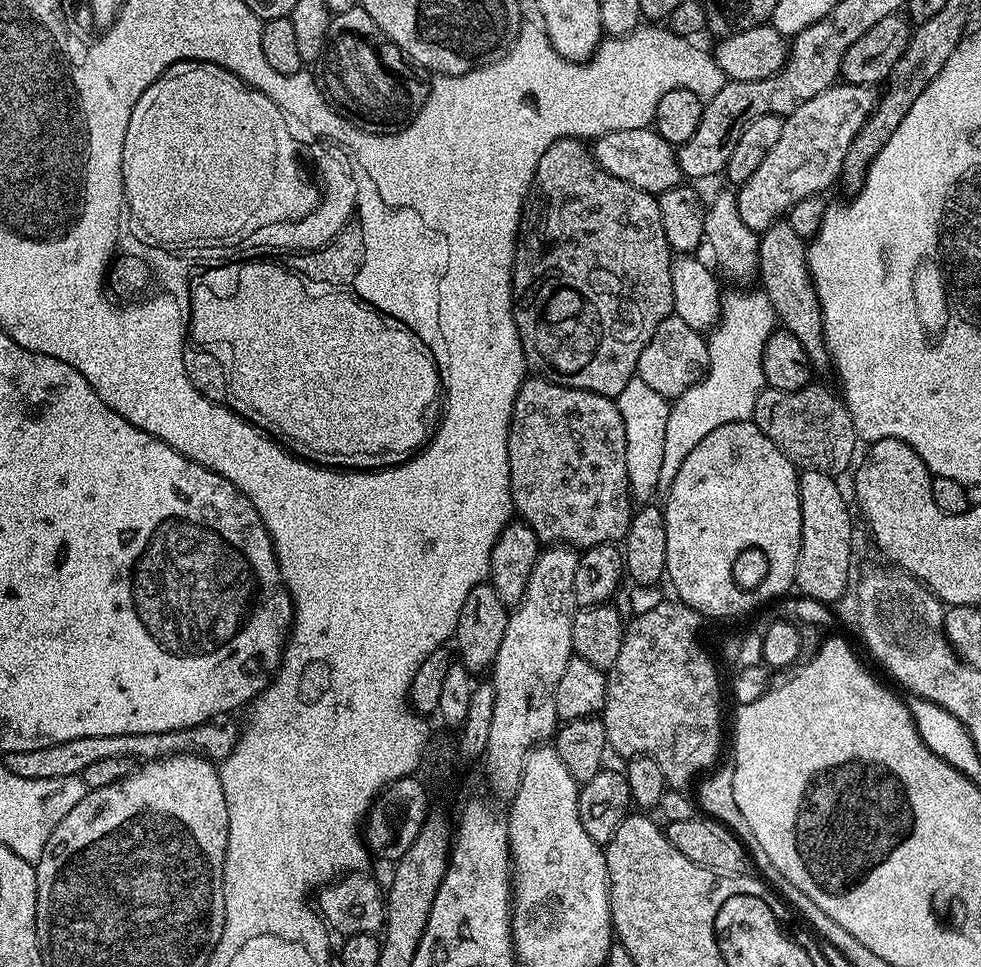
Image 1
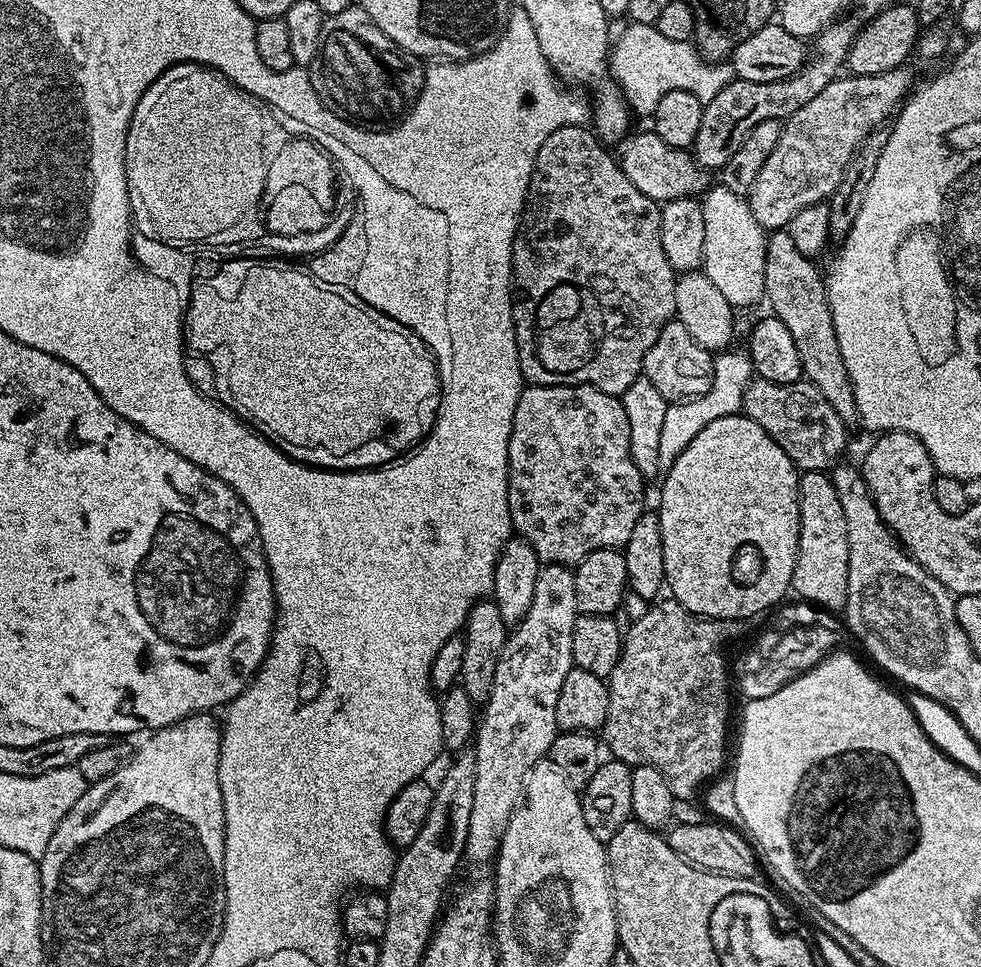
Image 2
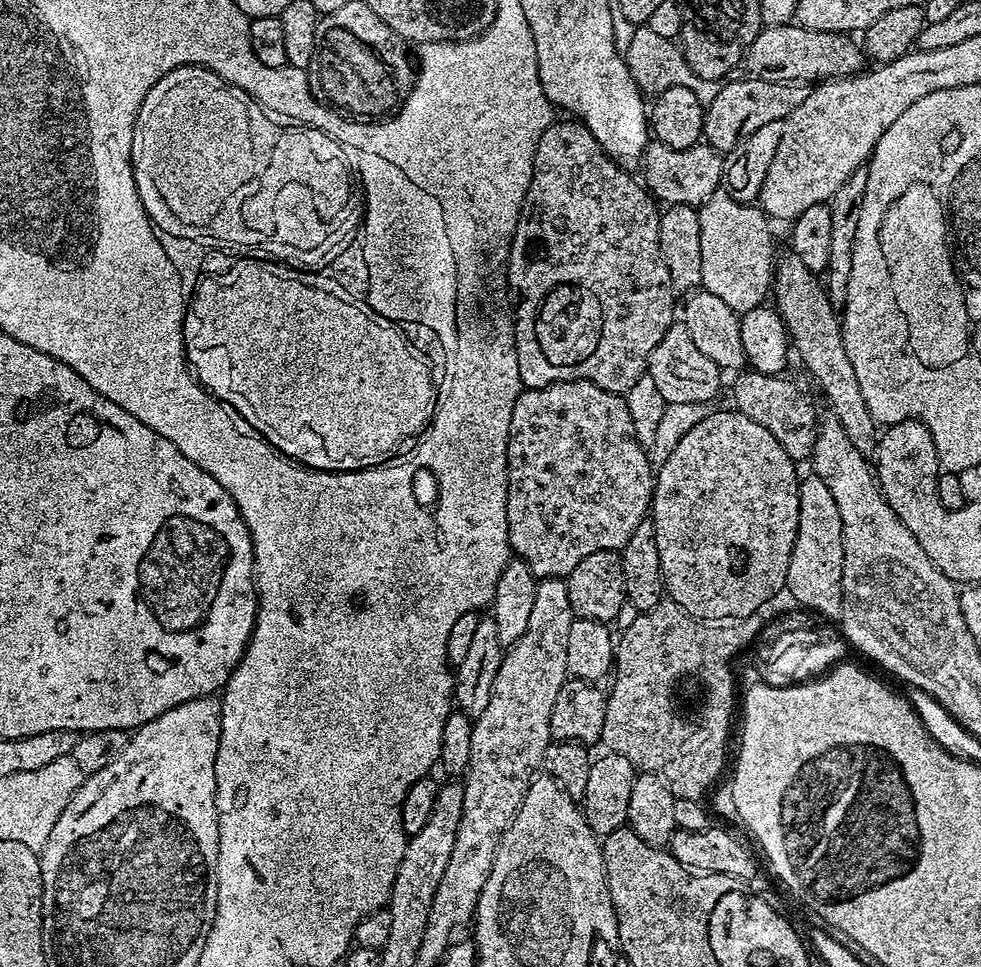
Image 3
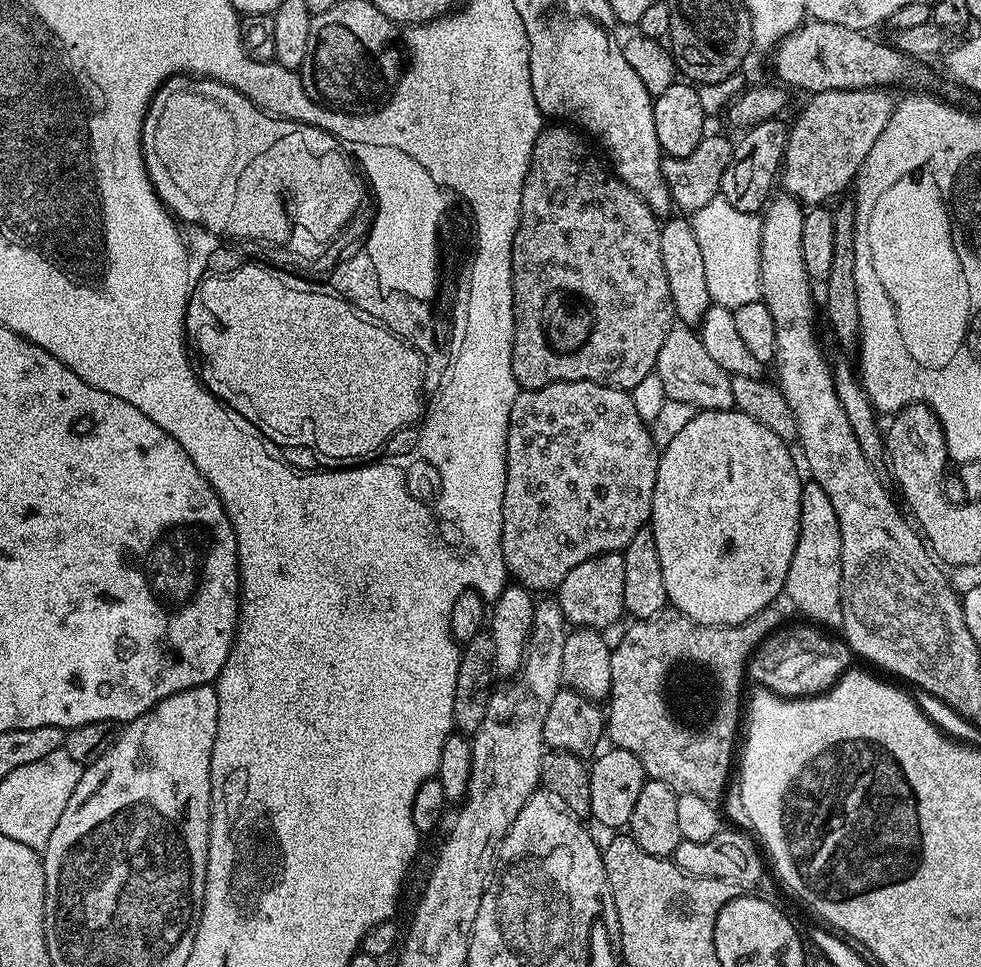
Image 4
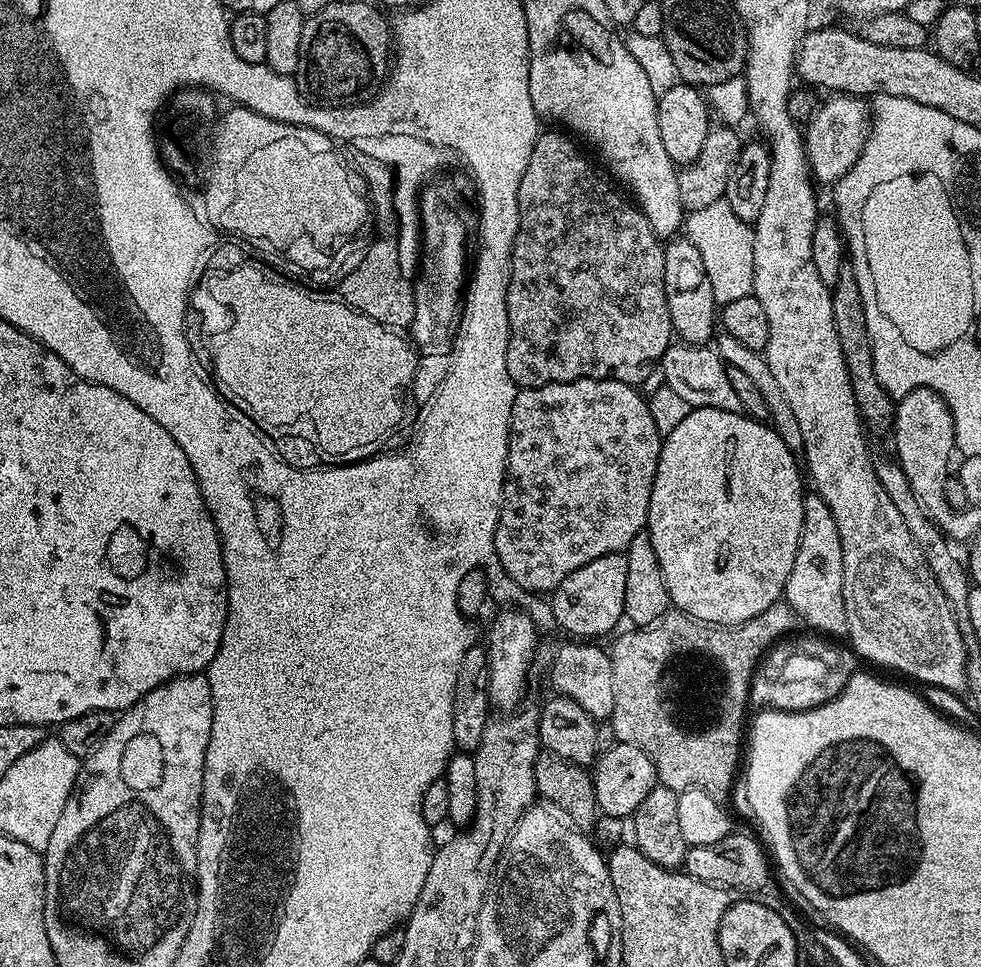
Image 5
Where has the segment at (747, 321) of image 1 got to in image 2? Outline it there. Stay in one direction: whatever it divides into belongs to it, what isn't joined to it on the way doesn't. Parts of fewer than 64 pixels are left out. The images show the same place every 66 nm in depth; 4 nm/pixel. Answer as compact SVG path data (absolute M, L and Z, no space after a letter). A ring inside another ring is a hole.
M725 350L715 357L712 366L712 385L706 394L687 402L669 403L666 410L666 418L663 419L662 439L664 444L659 444L658 466L661 470L667 470L674 466L678 454L690 446L694 434L710 426L714 418L726 418L737 415L744 407L744 392L754 379L752 361L748 359L747 351Z

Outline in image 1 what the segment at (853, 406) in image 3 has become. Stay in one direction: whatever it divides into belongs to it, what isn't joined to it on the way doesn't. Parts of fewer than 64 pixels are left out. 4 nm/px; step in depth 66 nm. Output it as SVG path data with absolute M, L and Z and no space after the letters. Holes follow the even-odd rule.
M784 218L778 219L776 223L759 233L758 237L758 279L764 283L762 291L771 302L777 321L782 325L783 331L790 332L798 338L813 369L820 370L824 366L826 368L830 357L824 336L824 319L821 316L817 290L809 274L805 241L798 238L798 234Z

